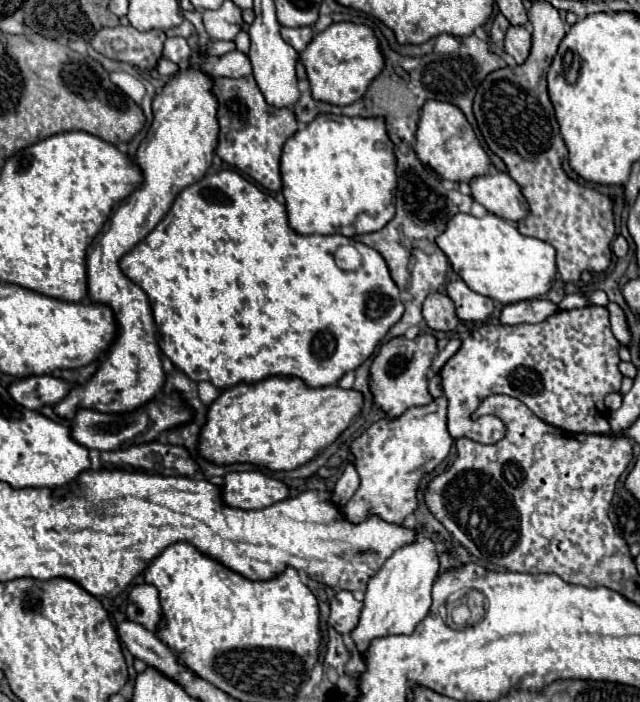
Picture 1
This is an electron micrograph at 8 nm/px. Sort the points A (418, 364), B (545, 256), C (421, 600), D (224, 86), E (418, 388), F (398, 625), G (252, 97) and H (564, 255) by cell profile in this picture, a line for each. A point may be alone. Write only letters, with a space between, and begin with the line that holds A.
A E
B
C F
D G
H

